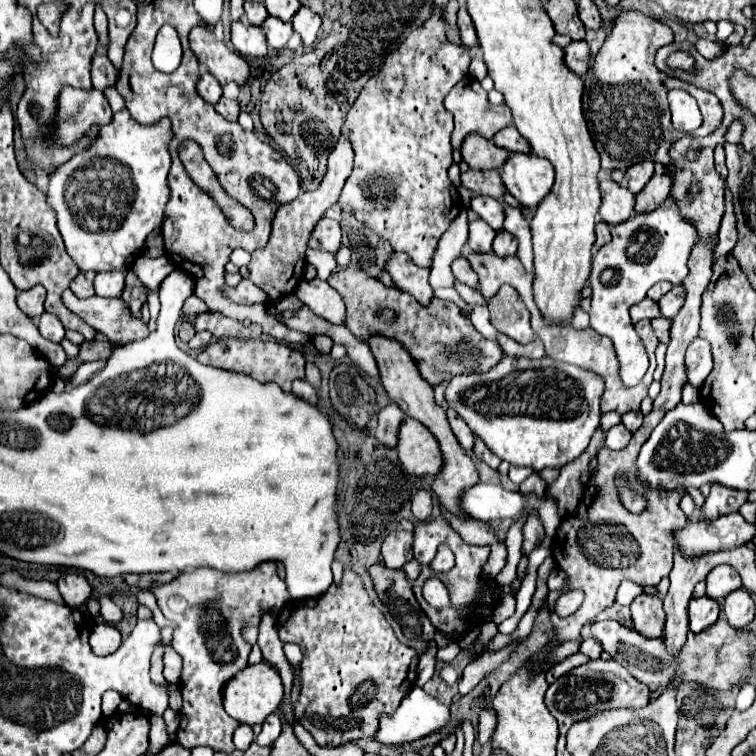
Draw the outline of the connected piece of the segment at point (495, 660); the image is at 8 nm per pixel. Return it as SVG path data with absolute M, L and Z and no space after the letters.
M512 645L504 647L498 653L484 653L478 659L471 661L464 669L458 684L459 694L464 696L473 690L486 675L492 672L496 665L500 665L508 657L510 649L512 649Z

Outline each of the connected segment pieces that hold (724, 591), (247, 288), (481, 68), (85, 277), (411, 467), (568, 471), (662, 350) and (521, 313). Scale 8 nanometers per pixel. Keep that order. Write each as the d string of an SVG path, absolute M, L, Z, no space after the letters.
M720 565L716 569L712 569L706 577L706 597L710 599L724 599L730 591L740 589L742 581L740 575L736 573L736 569L732 569L730 565Z
M242 279L236 289L226 285L224 293L228 293L228 297L240 305L254 305L254 303L266 303L268 301L268 295L260 287L256 287L252 281L246 281L246 279Z
M475 57L471 60L468 74L472 75L477 81L481 81L487 76L486 65L480 57Z
M80 271L80 275L78 275L78 277L72 281L72 285L70 285L70 289L74 291L76 297L86 299L86 297L92 297L92 295L94 295L94 289L92 289L94 275L96 275L96 273L84 273L84 271Z
M412 417L400 423L396 453L402 469L410 475L436 475L440 471L442 457L436 439L432 439L432 433Z
M598 429L594 433L588 449L578 459L574 459L572 463L564 465L560 469L560 477L552 485L548 485L546 493L550 497L556 497L558 505L560 505L560 513L568 515L568 509L576 509L578 507L578 503L580 503L580 499L584 495L584 489L580 485L580 473L586 471L590 457L596 455L596 451L602 445L602 441L604 441L604 431Z
M660 343L655 350L657 366L653 374L654 381L657 381L657 382L661 381L661 377L665 367L666 350L667 350L667 345L663 343Z
M504 285L496 293L496 297L490 299L488 309L490 321L500 333L508 335L510 339L522 345L534 339L534 333L530 329L530 313L526 305L520 301L520 295L510 285Z

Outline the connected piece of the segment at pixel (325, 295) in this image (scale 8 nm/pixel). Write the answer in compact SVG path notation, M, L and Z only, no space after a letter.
M318 277L312 281L302 279L300 285L294 289L294 295L302 303L306 303L316 315L324 317L330 323L342 325L344 313L346 313L344 301L342 301L340 293L336 289L332 289L326 281L318 279Z

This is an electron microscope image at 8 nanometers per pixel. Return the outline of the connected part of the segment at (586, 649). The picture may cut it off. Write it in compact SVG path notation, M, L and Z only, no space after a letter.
M584 639L580 643L580 653L584 653L590 659L598 659L600 653L602 653L602 647L600 647L600 643L596 639Z

